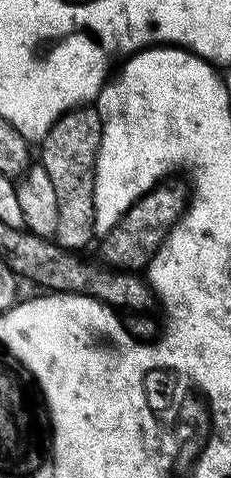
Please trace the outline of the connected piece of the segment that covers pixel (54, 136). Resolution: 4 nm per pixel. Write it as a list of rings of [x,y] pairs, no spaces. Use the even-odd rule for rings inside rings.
[[[86,105],[74,107],[65,115],[59,116],[55,125],[40,140],[41,159],[39,166],[46,171],[51,179],[52,188],[55,189],[58,211],[95,211],[97,208],[97,150],[101,144],[101,118],[96,106]]]

